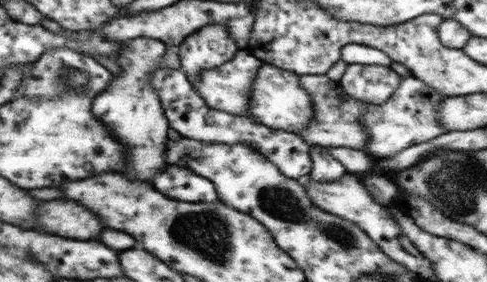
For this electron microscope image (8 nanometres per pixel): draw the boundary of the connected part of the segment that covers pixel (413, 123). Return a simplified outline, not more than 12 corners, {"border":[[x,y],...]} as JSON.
{"border":[[401,78],[359,124],[368,155],[387,158],[448,132],[446,97]]}

